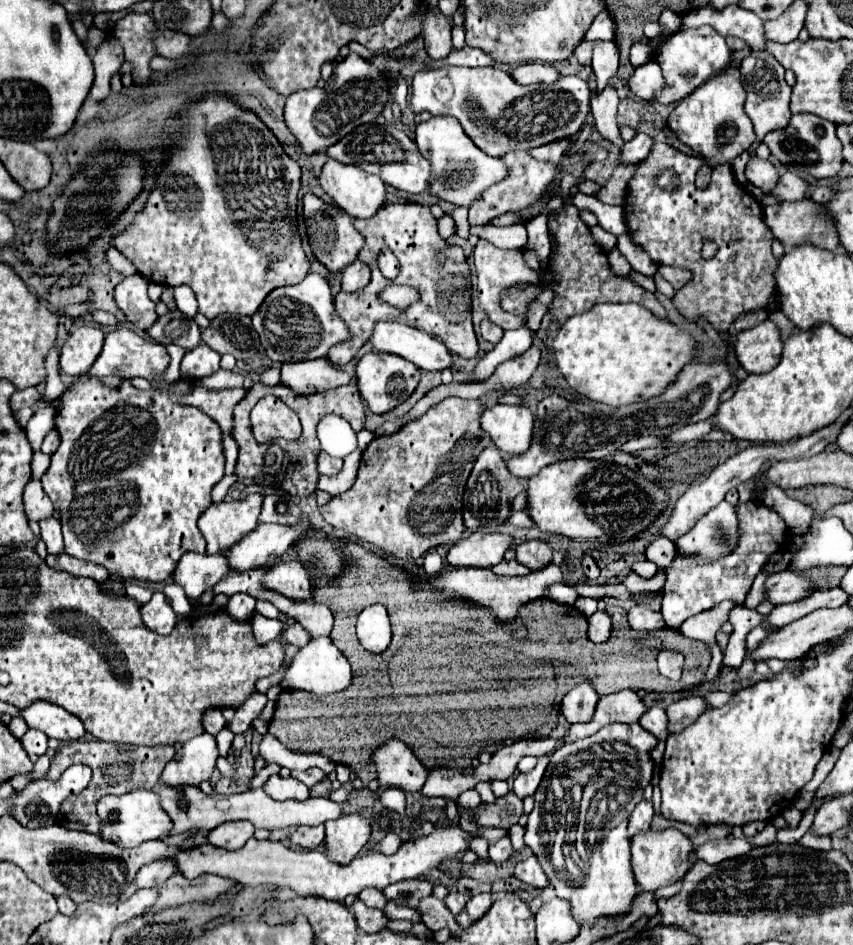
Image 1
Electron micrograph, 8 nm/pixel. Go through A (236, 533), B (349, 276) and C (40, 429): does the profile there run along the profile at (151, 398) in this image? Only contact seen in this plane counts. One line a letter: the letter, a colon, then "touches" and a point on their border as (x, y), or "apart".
A: touches (199, 528)
B: apart
C: touches (54, 419)

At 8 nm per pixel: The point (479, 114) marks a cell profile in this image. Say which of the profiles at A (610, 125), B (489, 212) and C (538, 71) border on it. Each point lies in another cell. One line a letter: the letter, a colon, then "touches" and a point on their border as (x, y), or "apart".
A: touches (590, 103)
B: touches (514, 151)
C: touches (516, 81)

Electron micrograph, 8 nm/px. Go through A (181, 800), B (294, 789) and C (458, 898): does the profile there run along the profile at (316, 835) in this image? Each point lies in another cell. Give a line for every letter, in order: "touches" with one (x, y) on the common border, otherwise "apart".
A: touches (310, 825)
B: apart
C: apart

